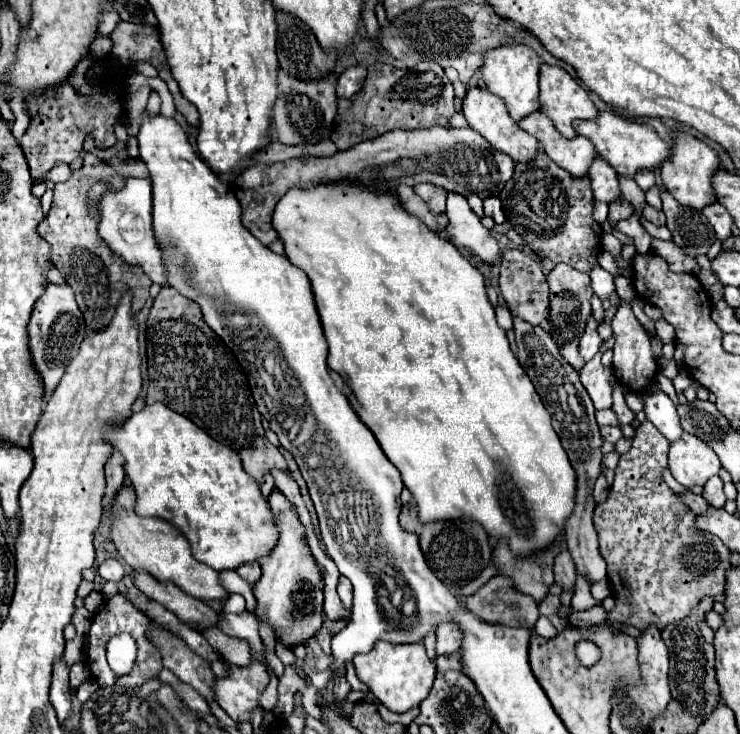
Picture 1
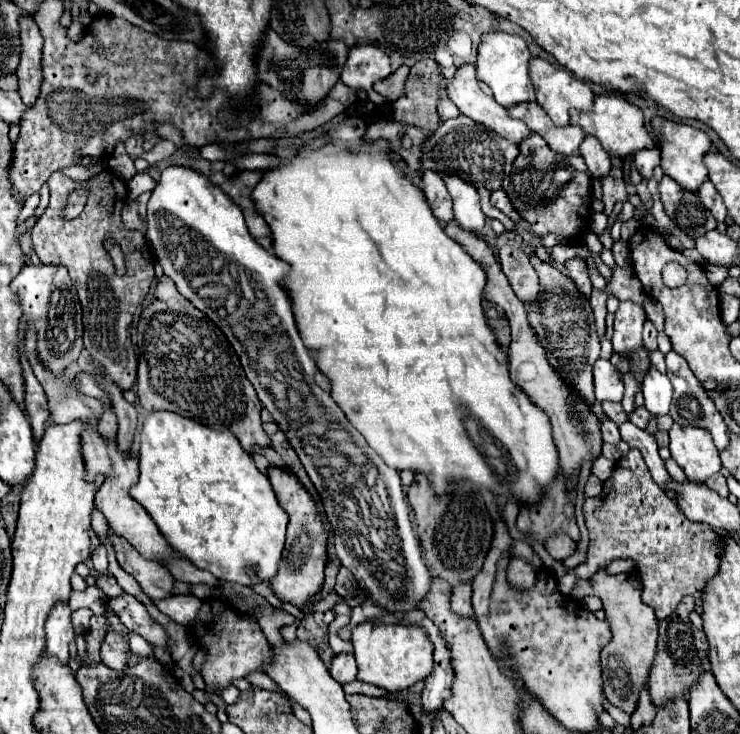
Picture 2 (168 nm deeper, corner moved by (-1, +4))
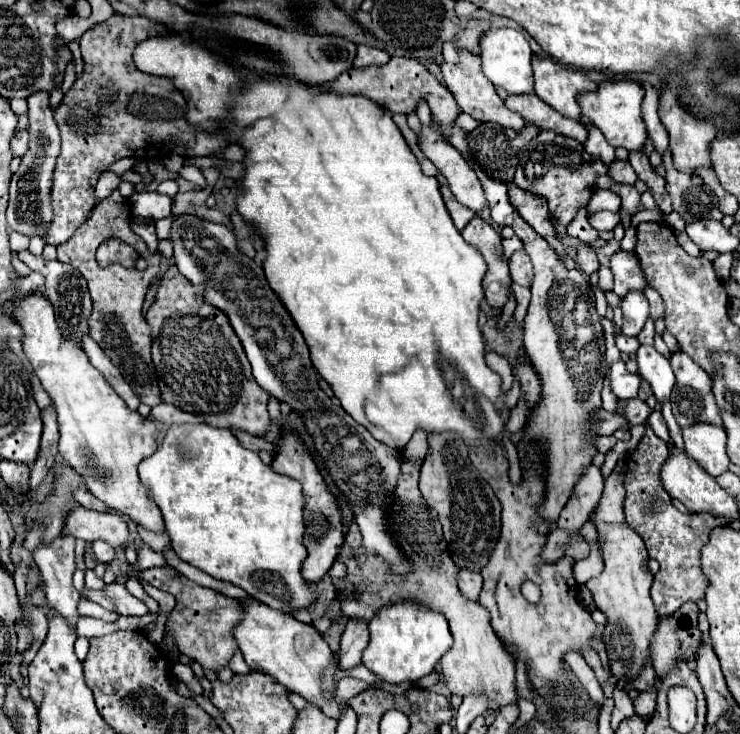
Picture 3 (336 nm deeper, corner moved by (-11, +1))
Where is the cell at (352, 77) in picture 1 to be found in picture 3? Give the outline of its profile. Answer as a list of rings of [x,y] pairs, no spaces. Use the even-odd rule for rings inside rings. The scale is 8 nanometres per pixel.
[[[361,43],[361,45],[357,45],[357,57],[353,61],[353,67],[363,69],[369,65],[385,65],[387,61],[389,61],[389,55],[383,49]]]

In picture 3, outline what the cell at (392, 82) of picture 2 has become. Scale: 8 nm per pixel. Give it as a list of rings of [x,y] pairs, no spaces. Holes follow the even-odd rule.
[[[419,101],[417,103],[417,109],[415,109],[415,115],[421,119],[421,123],[423,123],[423,131],[421,131],[421,135],[419,135],[419,147],[421,147],[421,151],[427,155],[427,159],[439,169],[439,173],[441,175],[445,175],[445,179],[447,179],[447,183],[449,183],[449,187],[451,187],[451,191],[453,191],[453,195],[457,197],[457,201],[461,203],[461,205],[465,205],[465,207],[469,207],[473,213],[479,213],[479,211],[483,211],[485,209],[485,205],[487,205],[487,199],[485,199],[485,193],[483,193],[483,187],[481,187],[481,183],[479,183],[479,179],[477,179],[477,175],[475,175],[475,171],[467,165],[467,161],[463,159],[463,155],[455,149],[455,147],[451,147],[449,143],[445,143],[443,139],[441,139],[441,133],[435,133],[435,131],[431,131],[429,129],[429,121],[431,121],[431,109],[427,107],[427,101]]]

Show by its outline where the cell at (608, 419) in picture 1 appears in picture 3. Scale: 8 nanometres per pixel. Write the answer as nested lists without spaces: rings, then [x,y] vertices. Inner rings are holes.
[[[627,399],[625,403],[623,403],[623,415],[627,417],[627,421],[631,423],[631,425],[639,425],[639,423],[645,423],[647,421],[647,417],[649,417],[649,413],[651,413],[651,409],[647,407],[647,403],[643,403],[641,399]]]

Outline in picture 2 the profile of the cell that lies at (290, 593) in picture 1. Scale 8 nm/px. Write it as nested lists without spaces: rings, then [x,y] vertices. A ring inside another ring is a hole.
[[[269,466],[267,476],[273,484],[273,490],[277,494],[277,500],[281,504],[281,508],[289,514],[287,544],[285,544],[285,550],[283,550],[279,572],[271,580],[271,586],[273,586],[273,592],[281,600],[287,600],[287,602],[303,608],[305,602],[311,596],[319,594],[319,590],[323,586],[323,570],[325,570],[325,564],[327,564],[329,532],[323,526],[323,520],[319,516],[319,510],[317,510],[311,494],[305,490],[305,486],[299,482],[299,478],[291,470]]]

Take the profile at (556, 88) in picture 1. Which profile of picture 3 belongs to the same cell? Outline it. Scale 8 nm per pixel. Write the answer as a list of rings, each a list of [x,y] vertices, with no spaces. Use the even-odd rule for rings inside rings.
[[[533,57],[533,73],[535,95],[569,119],[581,117],[577,95],[585,91],[597,91],[597,85],[587,79],[583,71],[575,71],[553,59]]]

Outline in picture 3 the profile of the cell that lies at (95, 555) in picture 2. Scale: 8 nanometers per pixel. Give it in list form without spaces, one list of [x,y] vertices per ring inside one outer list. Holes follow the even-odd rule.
[[[95,541],[93,543],[93,553],[95,553],[95,559],[103,565],[109,565],[113,559],[115,559],[115,549],[109,547],[107,543],[103,541]]]

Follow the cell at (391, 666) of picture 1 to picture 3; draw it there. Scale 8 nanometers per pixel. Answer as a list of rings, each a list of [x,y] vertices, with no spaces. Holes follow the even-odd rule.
[[[397,603],[383,607],[369,623],[369,647],[363,653],[363,665],[387,683],[417,681],[435,671],[439,659],[451,649],[453,637],[441,613],[417,607],[413,603]]]

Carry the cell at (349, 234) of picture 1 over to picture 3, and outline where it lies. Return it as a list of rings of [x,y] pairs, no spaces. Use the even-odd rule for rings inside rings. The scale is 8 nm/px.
[[[169,37],[169,39],[147,39],[137,45],[135,53],[135,65],[151,75],[165,75],[169,77],[175,87],[185,95],[189,111],[187,111],[187,121],[211,129],[217,123],[211,121],[221,121],[227,119],[229,127],[227,131],[231,133],[231,139],[247,149],[245,165],[247,171],[239,185],[243,187],[243,197],[237,199],[237,211],[247,217],[247,221],[253,221],[255,227],[259,227],[263,239],[265,239],[265,249],[267,249],[267,259],[263,263],[265,277],[271,285],[273,291],[277,291],[279,299],[295,319],[299,331],[305,337],[305,343],[309,345],[311,361],[315,369],[321,373],[321,377],[331,385],[335,397],[341,401],[341,407],[357,421],[361,423],[375,439],[381,443],[393,447],[395,451],[401,451],[405,447],[405,441],[413,437],[417,429],[423,429],[427,435],[431,433],[457,433],[465,443],[479,443],[483,445],[487,455],[493,455],[493,445],[497,443],[499,437],[505,431],[505,419],[509,417],[509,409],[495,409],[495,403],[505,397],[507,393],[501,389],[501,377],[491,371],[485,363],[485,339],[479,329],[479,311],[481,311],[481,301],[485,297],[483,293],[483,277],[487,273],[485,261],[481,253],[467,245],[461,237],[461,233],[455,229],[445,203],[439,193],[439,183],[435,177],[423,175],[415,155],[411,153],[409,147],[405,147],[405,139],[399,131],[399,127],[393,123],[391,115],[383,113],[383,107],[377,103],[361,97],[361,95],[329,95],[329,93],[319,93],[311,95],[309,89],[293,79],[279,79],[279,77],[265,77],[259,83],[253,83],[245,89],[239,87],[239,75],[235,75],[235,69],[221,61],[217,55],[211,55],[203,47],[185,43],[179,37]],[[441,361],[445,361],[455,375],[463,383],[447,383],[445,373],[441,369]]]

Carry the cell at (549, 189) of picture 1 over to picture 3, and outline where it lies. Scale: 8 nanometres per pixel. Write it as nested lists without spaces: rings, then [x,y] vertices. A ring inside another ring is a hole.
[[[541,131],[525,149],[519,151],[519,163],[515,171],[515,185],[543,197],[549,207],[549,217],[567,227],[581,207],[587,207],[591,195],[595,193],[595,181],[599,175],[605,175],[607,167],[587,155],[585,147],[575,139],[567,139],[555,131]]]

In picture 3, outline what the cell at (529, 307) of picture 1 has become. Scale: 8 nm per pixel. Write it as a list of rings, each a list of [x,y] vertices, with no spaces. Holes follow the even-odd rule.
[[[515,251],[509,259],[509,269],[511,269],[511,279],[523,287],[531,287],[533,281],[533,265],[531,259],[525,251]]]

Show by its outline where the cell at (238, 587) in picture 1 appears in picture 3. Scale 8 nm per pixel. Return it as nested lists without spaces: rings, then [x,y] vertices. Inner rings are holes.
[[[147,531],[145,535],[141,535],[141,539],[143,539],[145,545],[153,547],[159,553],[165,553],[167,547],[169,547],[169,535],[167,533],[151,533],[151,531]]]

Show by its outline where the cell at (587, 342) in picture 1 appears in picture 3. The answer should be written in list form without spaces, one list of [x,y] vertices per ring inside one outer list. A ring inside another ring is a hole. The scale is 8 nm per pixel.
[[[617,251],[611,257],[611,271],[615,275],[615,287],[613,293],[617,293],[621,299],[629,293],[629,291],[645,291],[647,281],[643,279],[643,271],[639,267],[639,261],[635,259],[633,253],[625,253],[625,251]]]

